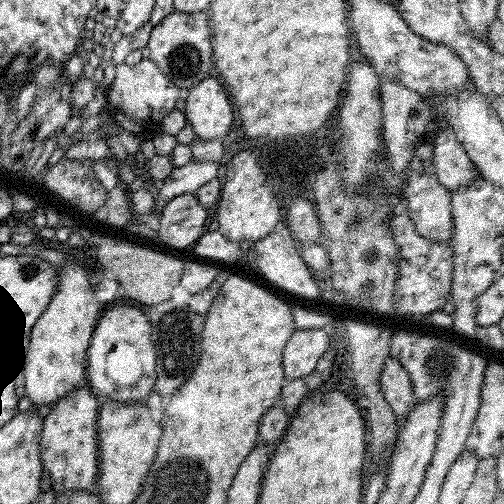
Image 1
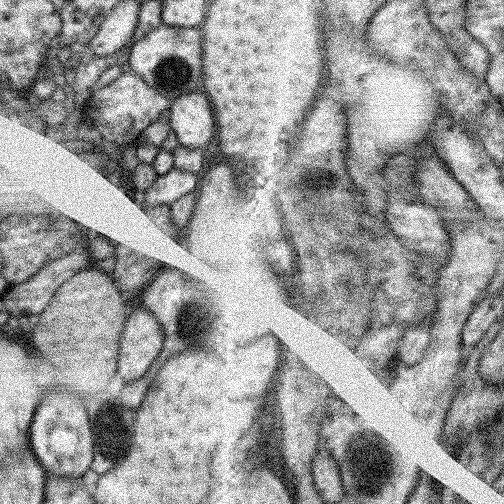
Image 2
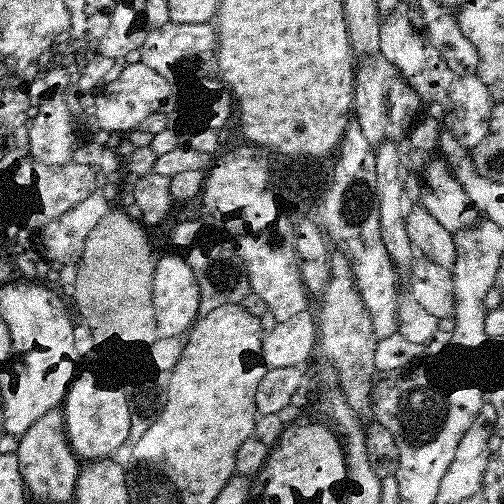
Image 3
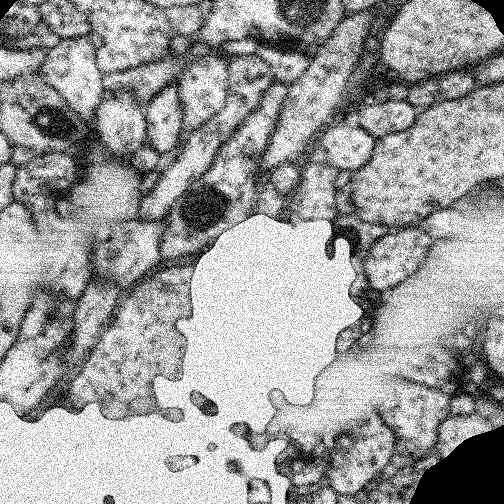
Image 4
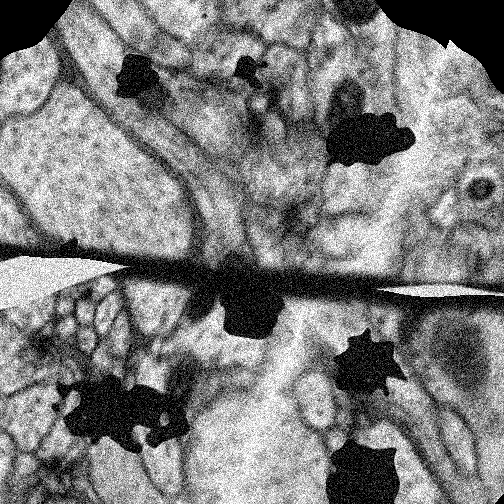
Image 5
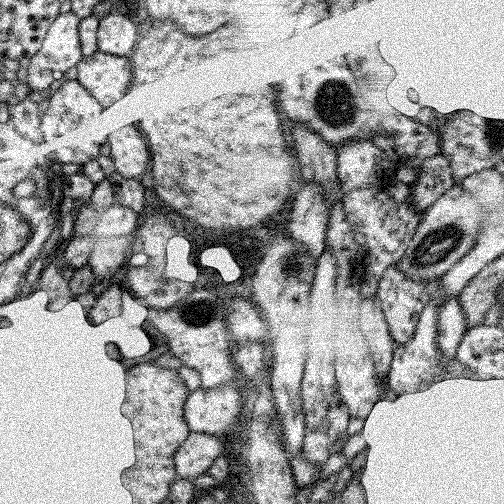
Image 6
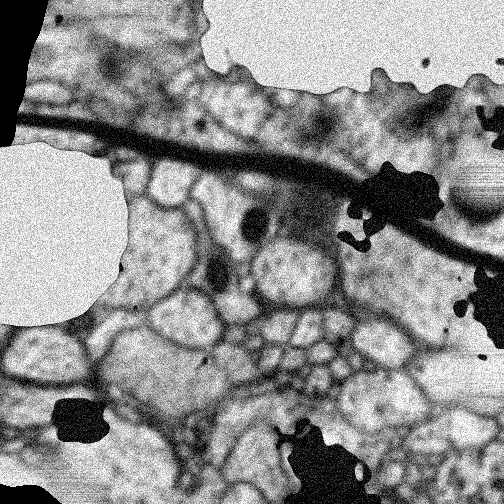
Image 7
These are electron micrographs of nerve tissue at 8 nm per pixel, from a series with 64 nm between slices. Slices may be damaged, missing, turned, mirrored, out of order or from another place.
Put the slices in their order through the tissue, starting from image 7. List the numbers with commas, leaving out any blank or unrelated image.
7, 6, 5, 4, 3, 2, 1

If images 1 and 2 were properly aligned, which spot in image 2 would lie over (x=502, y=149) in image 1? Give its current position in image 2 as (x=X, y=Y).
(x=490, y=174)

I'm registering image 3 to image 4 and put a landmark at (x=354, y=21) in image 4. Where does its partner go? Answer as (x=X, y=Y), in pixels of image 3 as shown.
(x=368, y=429)

